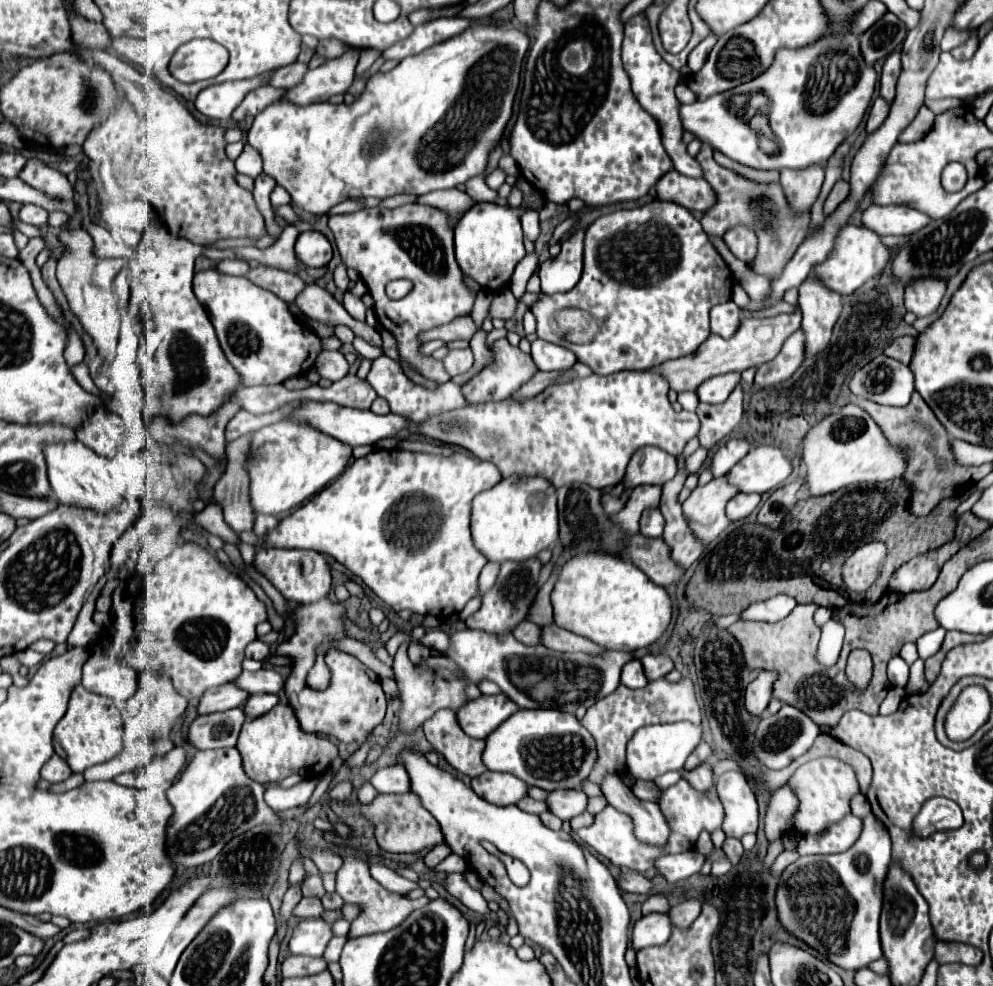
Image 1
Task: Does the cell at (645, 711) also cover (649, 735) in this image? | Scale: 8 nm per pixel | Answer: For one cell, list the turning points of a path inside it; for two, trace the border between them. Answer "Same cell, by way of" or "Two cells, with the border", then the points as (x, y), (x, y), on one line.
Two cells, with the border (627, 768), (627, 745), (632, 741), (634, 734), (640, 728), (681, 721), (701, 725)

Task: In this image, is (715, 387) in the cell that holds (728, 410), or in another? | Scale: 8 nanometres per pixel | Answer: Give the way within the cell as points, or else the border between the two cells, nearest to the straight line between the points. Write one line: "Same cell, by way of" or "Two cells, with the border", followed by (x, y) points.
Two cells, with the border (699, 402), (709, 405), (720, 405), (728, 399), (734, 388), (741, 383)

